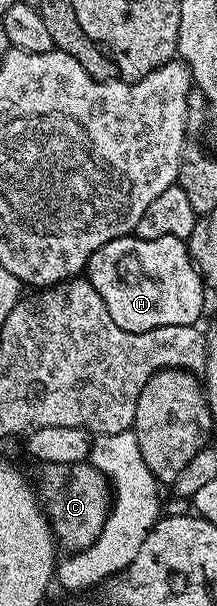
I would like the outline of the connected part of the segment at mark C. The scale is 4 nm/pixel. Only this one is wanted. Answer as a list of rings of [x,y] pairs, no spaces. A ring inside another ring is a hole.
[[[44,463],[39,468],[40,478],[35,478],[34,488],[59,548],[64,551],[86,549],[99,537],[109,514],[109,480],[91,463],[77,463],[73,466]]]

